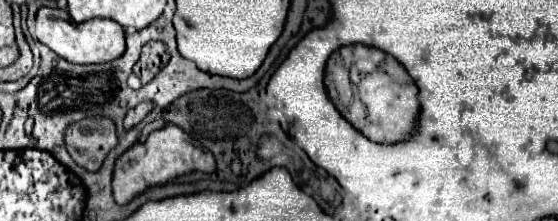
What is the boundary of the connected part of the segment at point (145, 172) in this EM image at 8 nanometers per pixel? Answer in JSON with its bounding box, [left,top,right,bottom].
[112,123,216,205]

